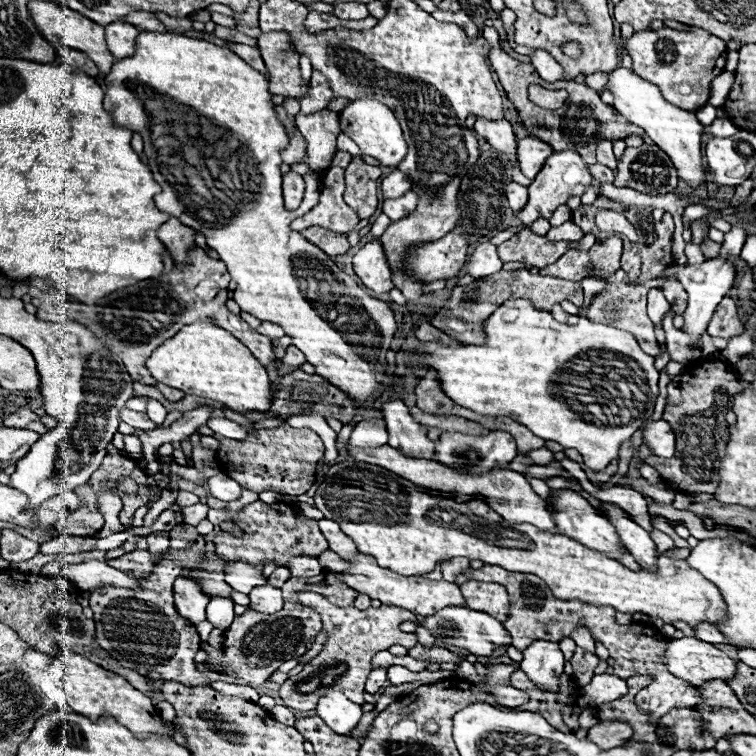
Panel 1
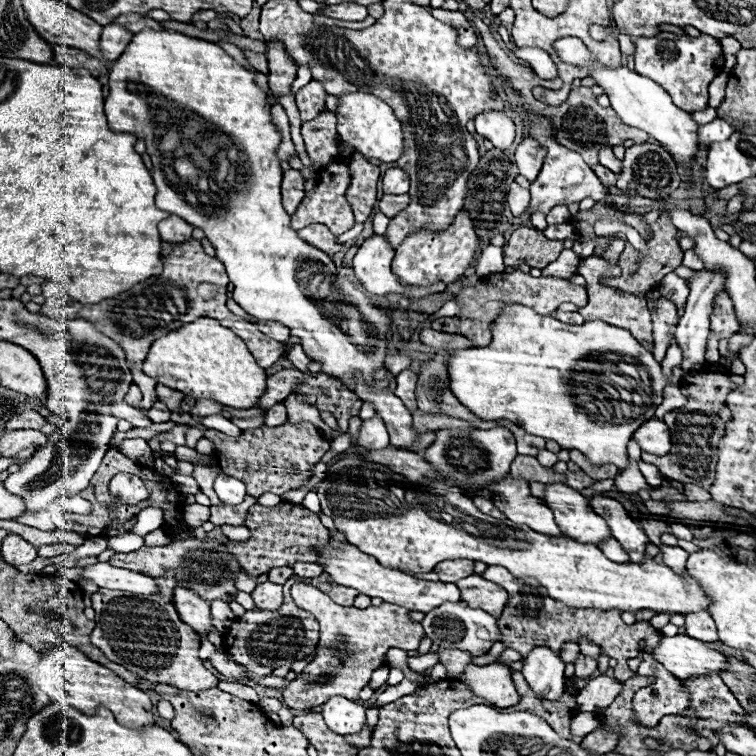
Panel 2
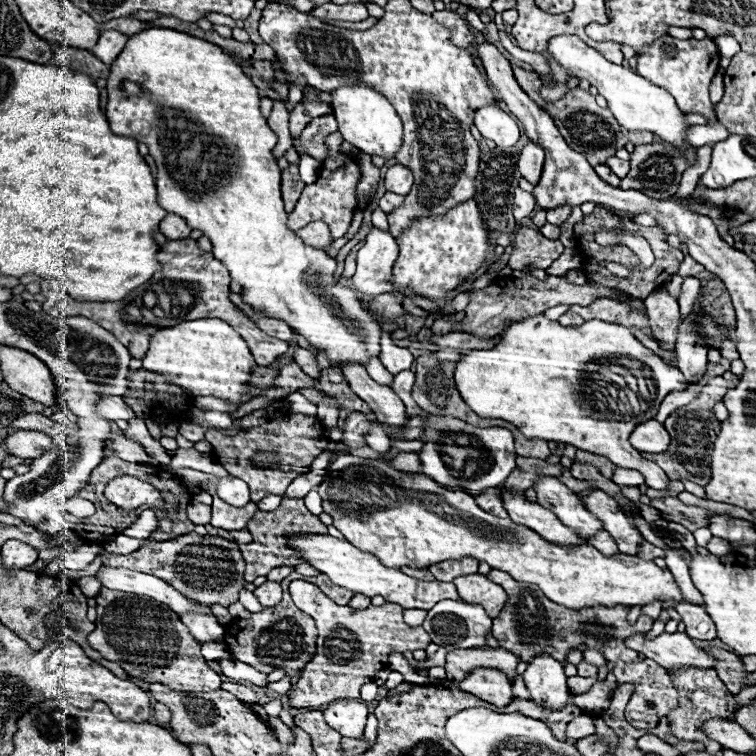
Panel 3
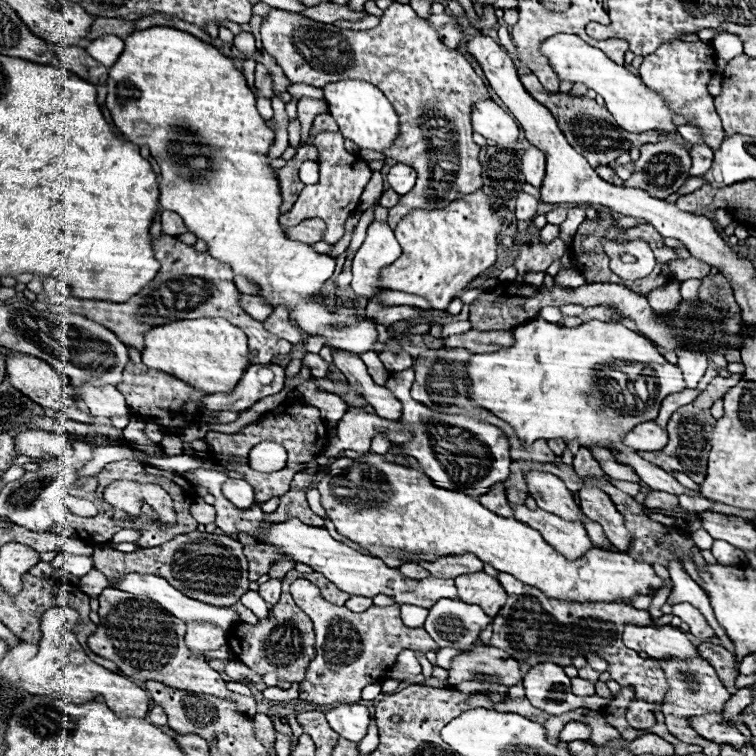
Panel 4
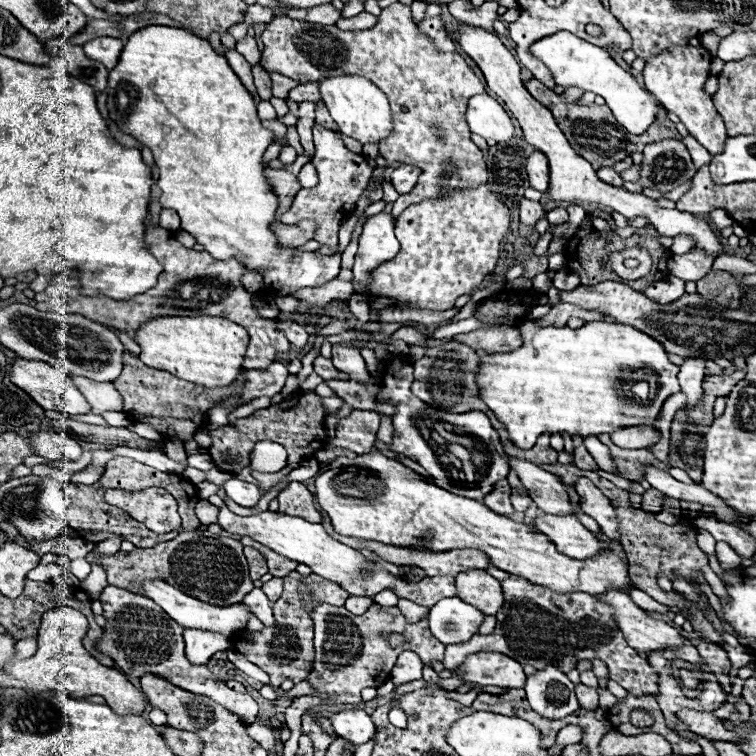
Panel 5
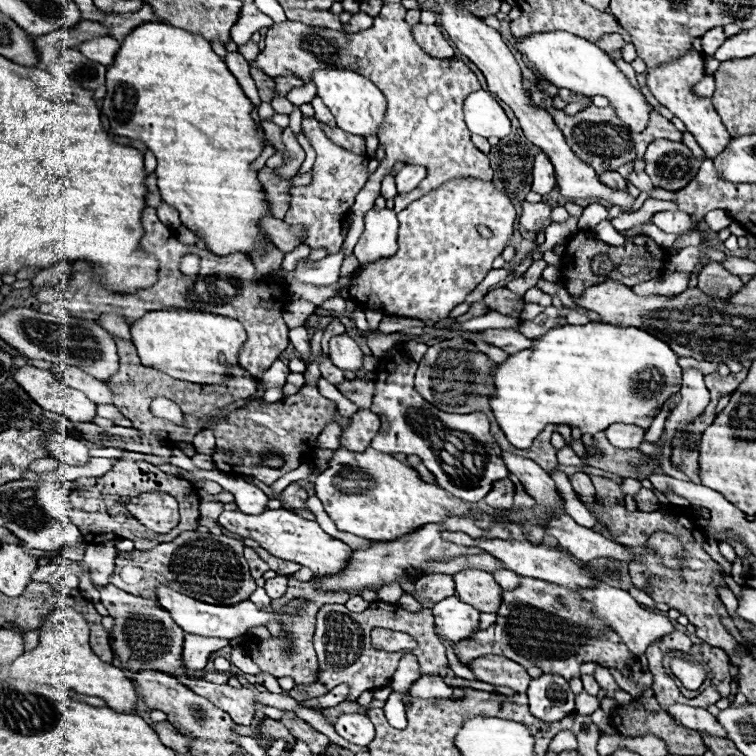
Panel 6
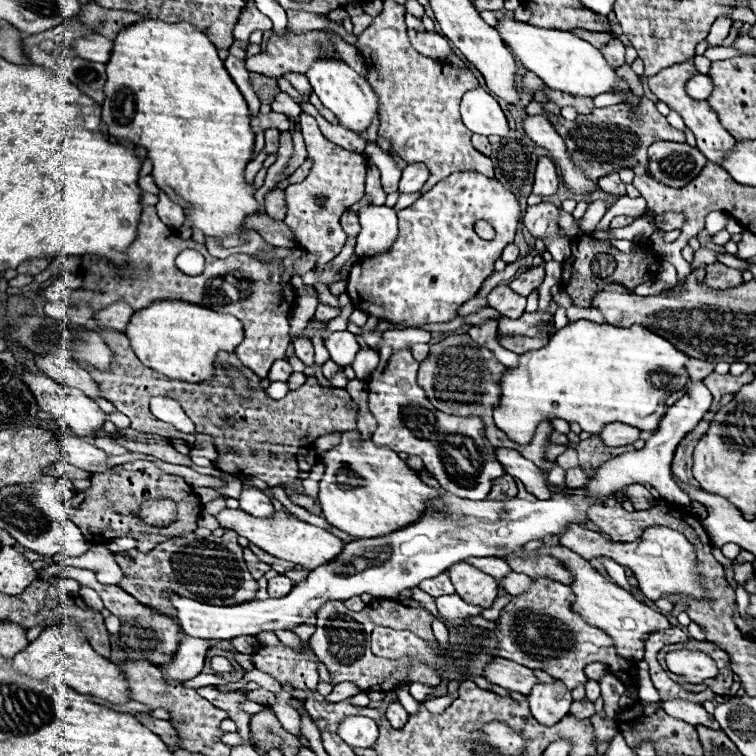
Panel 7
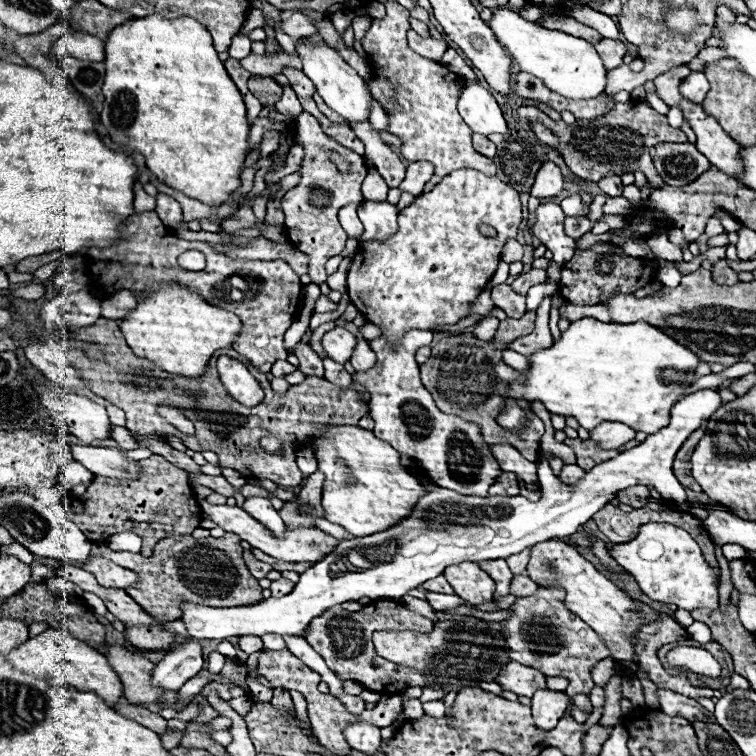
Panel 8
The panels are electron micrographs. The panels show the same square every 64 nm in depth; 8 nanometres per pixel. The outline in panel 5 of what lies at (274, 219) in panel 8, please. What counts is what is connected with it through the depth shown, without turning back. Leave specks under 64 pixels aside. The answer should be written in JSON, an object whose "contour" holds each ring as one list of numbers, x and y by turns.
{"contour":[[304,151,302,155,298,156,298,160,290,166,284,166,282,170,272,170,272,168,264,168,264,176,272,188,272,192,276,194,278,198,278,210,276,210,276,216,282,216,290,206,292,206,292,200,296,196,296,192,302,188,298,182,296,182,296,176,300,172,300,168,309,162,312,156,306,154]]}

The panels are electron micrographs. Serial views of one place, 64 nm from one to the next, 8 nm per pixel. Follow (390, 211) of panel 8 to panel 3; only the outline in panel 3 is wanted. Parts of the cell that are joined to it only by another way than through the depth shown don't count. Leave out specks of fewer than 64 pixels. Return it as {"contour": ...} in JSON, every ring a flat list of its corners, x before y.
{"contour":[[372,228,370,234,366,236,366,240,364,240,364,246,356,254,356,274,352,276,352,286,366,296,378,296,378,294,398,290,390,282,390,278,392,278,390,268,392,268,396,258,398,258,398,244,396,244,394,236,388,230]]}

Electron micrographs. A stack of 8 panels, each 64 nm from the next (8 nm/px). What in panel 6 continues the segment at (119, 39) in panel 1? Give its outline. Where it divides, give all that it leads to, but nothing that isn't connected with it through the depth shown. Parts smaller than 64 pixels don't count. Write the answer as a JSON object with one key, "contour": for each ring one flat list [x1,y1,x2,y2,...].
{"contour":[[94,36,90,40,84,40,78,48,86,58,100,62,104,66,110,66,118,52,118,46,120,44,112,36]]}

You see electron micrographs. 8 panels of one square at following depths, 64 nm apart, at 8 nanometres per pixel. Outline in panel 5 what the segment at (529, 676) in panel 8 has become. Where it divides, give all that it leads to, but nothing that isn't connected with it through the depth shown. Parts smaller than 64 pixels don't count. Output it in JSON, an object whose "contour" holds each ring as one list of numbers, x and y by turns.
{"contour":[[478,652,468,656,466,662,454,670,454,676,482,686,502,688,524,688,526,680,522,664,496,652]]}

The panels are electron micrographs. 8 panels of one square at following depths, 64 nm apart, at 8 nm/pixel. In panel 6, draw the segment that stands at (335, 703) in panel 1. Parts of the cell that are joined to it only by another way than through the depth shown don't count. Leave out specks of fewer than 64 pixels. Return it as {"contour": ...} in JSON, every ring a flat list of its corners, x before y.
{"contour":[[342,714,336,720,334,728,344,740,358,744,358,746,368,746,376,736,374,724,364,714]]}

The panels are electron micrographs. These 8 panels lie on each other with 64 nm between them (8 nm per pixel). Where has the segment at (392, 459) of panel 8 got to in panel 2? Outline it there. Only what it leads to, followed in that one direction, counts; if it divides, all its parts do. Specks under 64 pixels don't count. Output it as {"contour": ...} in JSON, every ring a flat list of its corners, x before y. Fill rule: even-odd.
{"contour":[[342,458,328,468,328,476,318,484,316,492,322,504,322,512,330,516,336,528,346,536,346,540,358,546,362,552,374,556,382,566,396,568,406,574,430,572,438,562,444,560,476,560,486,562,488,566,504,566,516,578,534,578,546,590,548,596,568,604,572,608,598,608,598,610,612,610,618,608,622,612,636,612,636,610,656,610,668,614,688,614,708,608,708,598,700,584,684,574,672,572,666,564,658,564,654,560,644,562,628,562,618,564,608,560,594,544,580,544,572,538,552,538,530,530,524,524,514,524,510,520,496,520,488,514,482,514,474,504,472,498,464,496,462,492,450,492,450,486,442,482,408,482,404,476,394,474,384,464,368,462,362,458],[434,508,444,514,452,514,450,522,434,516]]}

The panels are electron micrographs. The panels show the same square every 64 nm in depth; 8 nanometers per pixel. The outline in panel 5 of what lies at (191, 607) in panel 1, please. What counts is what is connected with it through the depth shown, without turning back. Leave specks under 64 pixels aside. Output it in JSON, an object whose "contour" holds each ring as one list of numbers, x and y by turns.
{"contour":[[184,630,186,656,190,664,208,664,208,660,222,650,228,650,232,642,226,636,206,630]]}

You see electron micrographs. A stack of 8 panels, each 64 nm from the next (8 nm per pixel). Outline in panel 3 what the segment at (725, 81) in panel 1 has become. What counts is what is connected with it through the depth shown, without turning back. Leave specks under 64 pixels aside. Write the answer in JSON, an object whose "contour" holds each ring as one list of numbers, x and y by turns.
{"contour":[[716,74,716,76,714,76,714,80,712,80,712,84,710,84,710,98,712,98,712,102,716,104,716,102,722,98,722,94,724,94,722,74]]}

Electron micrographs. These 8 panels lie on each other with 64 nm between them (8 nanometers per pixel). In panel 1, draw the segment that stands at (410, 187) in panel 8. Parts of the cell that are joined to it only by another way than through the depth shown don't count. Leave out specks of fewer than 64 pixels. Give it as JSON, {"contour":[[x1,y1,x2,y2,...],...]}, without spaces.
{"contour":[[392,170,380,184,384,198,398,198,410,190,410,180,400,170]]}

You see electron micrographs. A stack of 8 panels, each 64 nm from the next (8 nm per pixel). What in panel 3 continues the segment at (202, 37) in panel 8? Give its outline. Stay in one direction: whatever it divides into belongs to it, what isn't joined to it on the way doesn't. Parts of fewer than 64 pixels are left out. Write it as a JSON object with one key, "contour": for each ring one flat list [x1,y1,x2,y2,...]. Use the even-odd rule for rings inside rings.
{"contour":[[146,28,134,36,128,38,126,42,126,48,120,52,120,56,112,62,110,66,110,76,108,76,108,84,106,84,106,90,108,90,108,104,106,104,106,116,108,116,108,122,110,122,110,128,114,134,122,134,122,136,128,136,128,138,134,138,136,142,144,142,148,148,150,148,150,156,156,160,156,164,160,166,158,168,158,176,156,176,156,186,158,186,158,204,166,210,166,212,172,212,172,214,178,214,182,216,188,226,192,230,200,230,206,238,210,238,212,242,212,254,216,260,220,260,230,276,234,280,238,280,244,288,242,296,244,296,244,302,254,306,256,310,262,310,268,318,280,318,280,320,286,320,288,326,296,332,296,334,302,334,304,338,308,338,308,342,312,346,318,348,318,352,326,352,332,366,340,366,344,362,360,362,360,364,366,364,370,356,378,356,380,354,380,334,382,334,382,328,380,328,380,322,376,320,374,314,370,314,366,308,356,314,346,314,340,310,340,306,332,306,328,294,326,294,326,288,332,284,332,276,334,276,334,270,336,270,336,260,330,258,326,252,318,250,318,248,312,248,308,244,304,244,288,226,286,226,286,212,282,208,282,196,280,196,280,168,276,164,276,158,272,156,272,148,276,146,278,138,276,134,268,128,266,124,266,118,262,116,260,112,260,96,258,96,258,88,252,84,252,80,242,72,242,68,216,44,210,44,206,40,200,40,200,38,194,38,190,34,184,34,184,32,176,32,176,30,170,30,170,28],[168,114,172,120,176,120,176,126,168,126]]}

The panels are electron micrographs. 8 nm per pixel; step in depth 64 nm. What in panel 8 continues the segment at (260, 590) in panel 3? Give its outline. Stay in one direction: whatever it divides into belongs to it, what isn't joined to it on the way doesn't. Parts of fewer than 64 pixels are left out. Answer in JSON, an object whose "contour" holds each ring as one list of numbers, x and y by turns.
{"contour":[[280,578,280,580,274,580,274,582,272,582,270,592,272,592,272,596,286,596,288,592,292,592,294,586,296,586,294,582,290,582,290,580,286,580,286,578]]}

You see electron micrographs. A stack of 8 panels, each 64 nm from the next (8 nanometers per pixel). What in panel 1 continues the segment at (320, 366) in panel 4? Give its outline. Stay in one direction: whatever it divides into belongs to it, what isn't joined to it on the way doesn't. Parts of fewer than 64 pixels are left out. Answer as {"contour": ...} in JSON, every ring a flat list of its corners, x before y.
{"contour":[[290,346,290,348,286,350,284,358,282,358,282,364,284,364,284,366,296,366,296,368,300,368,304,362,306,362,306,360,304,360,304,354,302,354,300,350,296,350,294,346]]}

